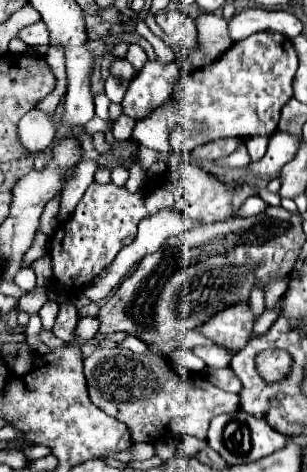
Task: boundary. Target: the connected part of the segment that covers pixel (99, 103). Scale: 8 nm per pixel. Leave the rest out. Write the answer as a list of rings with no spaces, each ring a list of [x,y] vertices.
[[[101,93],[101,95],[95,95],[95,115],[97,117],[101,117],[101,119],[105,119],[107,121],[107,125],[111,127],[113,125],[113,121],[109,119],[109,99],[107,99],[107,95],[105,93]]]

